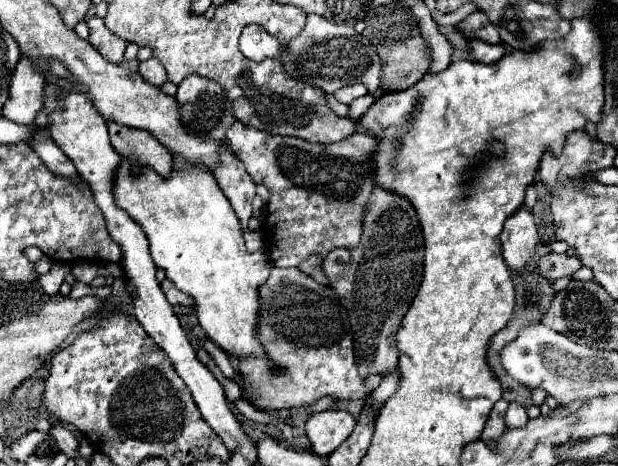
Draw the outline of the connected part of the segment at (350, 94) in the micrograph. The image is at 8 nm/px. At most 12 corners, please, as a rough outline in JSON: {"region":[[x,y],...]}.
{"region":[[361,83],[335,91],[337,101],[351,105],[367,93]]}

